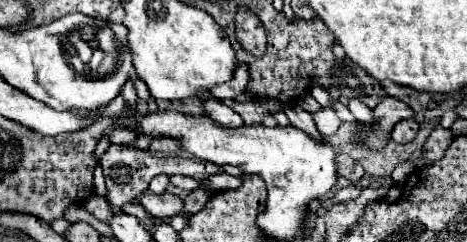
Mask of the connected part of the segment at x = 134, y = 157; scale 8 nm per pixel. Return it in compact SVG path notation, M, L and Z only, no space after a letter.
M111 145L103 157L99 159L101 169L103 169L103 177L107 183L107 201L113 207L123 207L125 203L133 201L135 197L139 197L147 187L149 181L161 173L165 175L189 175L197 181L203 181L207 175L221 171L219 165L209 163L209 161L197 161L197 159L189 159L189 157L169 157L169 159L159 159L155 155L151 155L145 149L139 147L131 147L131 145Z

